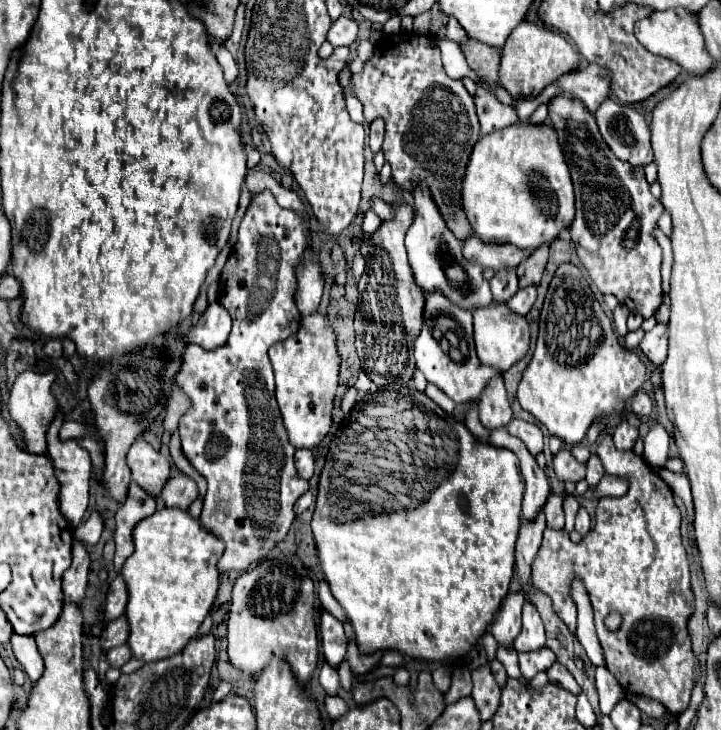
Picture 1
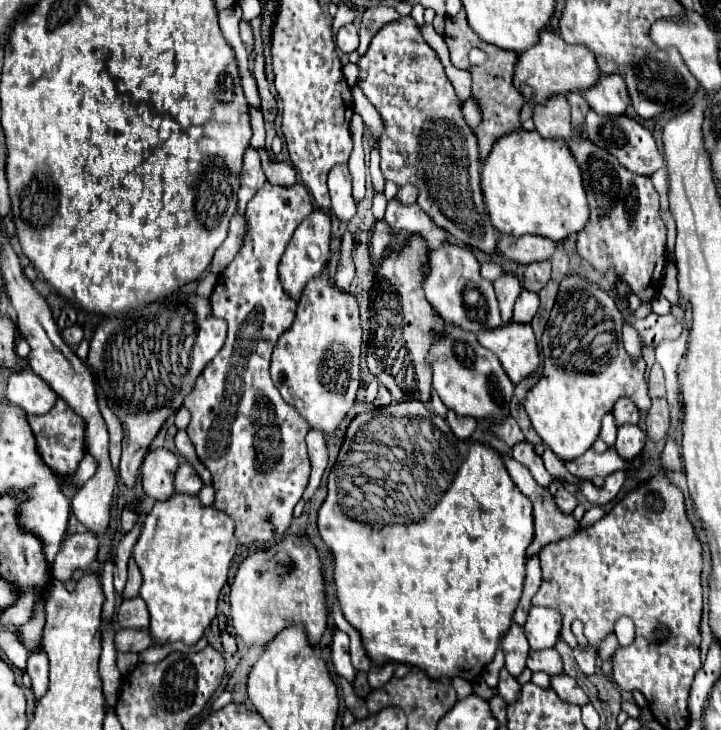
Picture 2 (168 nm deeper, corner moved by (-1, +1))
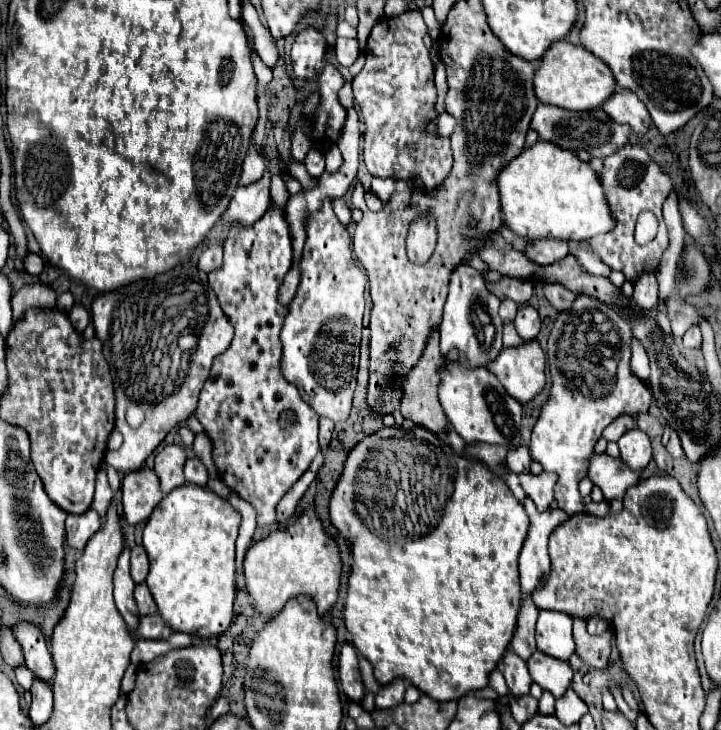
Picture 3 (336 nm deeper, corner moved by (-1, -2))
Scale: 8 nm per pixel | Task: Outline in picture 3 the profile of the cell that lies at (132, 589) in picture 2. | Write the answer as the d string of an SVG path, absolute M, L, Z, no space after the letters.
M136 545L132 549L130 565L132 565L132 579L134 579L134 583L136 585L144 583L146 575L148 575L148 557L146 557L146 551L142 549L142 545Z

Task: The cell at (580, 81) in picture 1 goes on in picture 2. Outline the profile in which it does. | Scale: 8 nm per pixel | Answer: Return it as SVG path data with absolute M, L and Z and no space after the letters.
M618 74L600 76L598 84L582 92L582 98L598 114L626 114L630 106L630 96L626 94L626 84Z

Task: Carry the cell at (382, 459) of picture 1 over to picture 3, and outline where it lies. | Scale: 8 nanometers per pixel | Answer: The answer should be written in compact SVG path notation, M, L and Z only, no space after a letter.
M412 427L402 433L402 437L378 437L378 433L362 439L346 457L342 475L330 497L330 521L336 531L350 543L352 549L352 569L348 575L348 597L342 611L342 619L346 629L352 635L352 643L360 655L364 655L372 667L374 677L380 685L388 685L394 677L408 679L422 693L434 697L436 701L460 699L462 695L484 689L488 685L488 673L498 665L500 657L506 653L510 645L510 637L514 633L514 621L518 615L518 605L522 601L520 581L518 581L518 553L526 541L530 519L522 509L522 503L512 495L508 485L494 475L488 465L478 459L468 459L458 455L448 443L430 445L420 437L422 427Z

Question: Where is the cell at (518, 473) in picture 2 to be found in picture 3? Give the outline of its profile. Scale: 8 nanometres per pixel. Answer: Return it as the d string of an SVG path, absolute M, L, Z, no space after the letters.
M526 497L522 505L530 517L530 533L524 541L518 559L518 569L520 569L522 593L532 593L534 585L538 585L538 581L542 581L546 573L550 573L550 557L548 557L550 533L558 525L562 525L568 519L568 515L562 509L538 511L530 497Z

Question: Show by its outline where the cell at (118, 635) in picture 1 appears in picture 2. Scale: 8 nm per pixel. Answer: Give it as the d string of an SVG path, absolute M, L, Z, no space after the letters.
M140 596L126 598L120 604L116 622L118 622L118 628L146 628L150 624L150 614L146 610L146 602L142 602Z

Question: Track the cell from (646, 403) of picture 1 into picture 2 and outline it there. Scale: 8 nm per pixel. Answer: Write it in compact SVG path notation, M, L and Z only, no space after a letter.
M620 398L614 408L612 408L612 416L616 426L624 426L624 424L638 424L640 420L640 412L636 408L636 404L628 398Z

